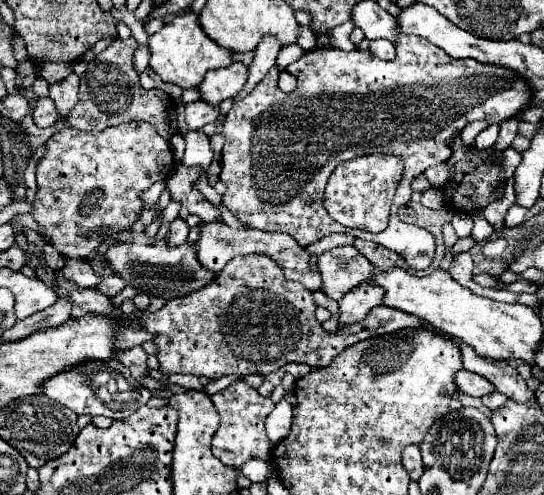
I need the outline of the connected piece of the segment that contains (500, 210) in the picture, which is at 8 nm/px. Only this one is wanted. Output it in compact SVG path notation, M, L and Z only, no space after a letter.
M513 177L507 180L505 187L503 187L503 193L504 195L501 195L501 199L495 199L495 201L491 201L487 207L471 213L473 217L483 217L483 219L487 219L489 225L491 225L497 233L505 229L507 209L515 203L515 179Z

